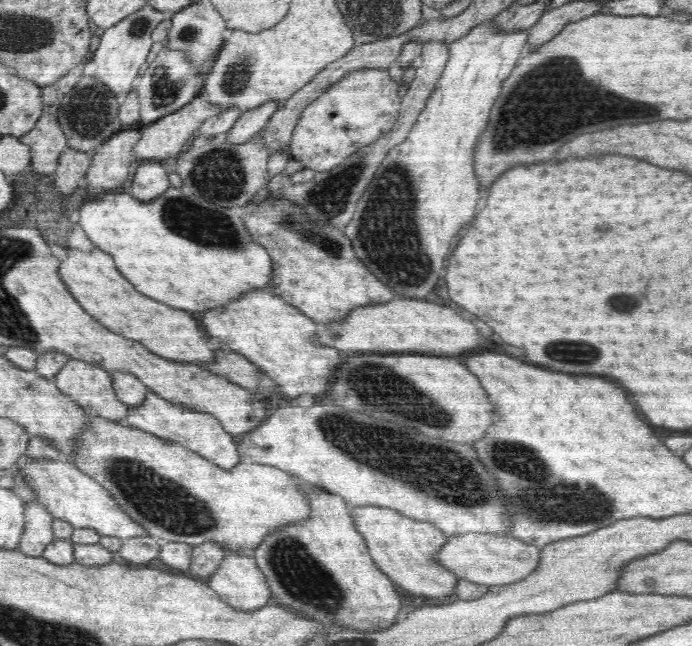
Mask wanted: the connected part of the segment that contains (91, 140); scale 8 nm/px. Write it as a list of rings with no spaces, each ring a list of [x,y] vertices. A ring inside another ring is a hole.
[[[93,76],[83,78],[63,97],[57,119],[61,130],[67,139],[67,148],[74,151],[88,153],[92,148],[98,148],[106,139],[122,132],[123,125],[118,119],[121,98],[101,84]]]

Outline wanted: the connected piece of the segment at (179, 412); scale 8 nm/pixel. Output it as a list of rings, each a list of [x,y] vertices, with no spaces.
[[[148,391],[144,400],[135,407],[127,407],[127,415],[120,420],[120,424],[142,429],[164,441],[178,443],[209,460],[220,468],[231,469],[241,461],[236,450],[234,437],[220,424],[214,415],[208,412],[198,412],[194,409],[180,407],[160,397],[158,393]]]

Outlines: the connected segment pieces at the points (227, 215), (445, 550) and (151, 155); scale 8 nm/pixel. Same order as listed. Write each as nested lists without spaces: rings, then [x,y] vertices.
[[[172,186],[163,193],[152,202],[141,202],[123,190],[110,198],[86,200],[79,208],[77,224],[94,246],[113,256],[120,274],[138,292],[170,308],[201,313],[233,301],[250,289],[269,290],[273,275],[271,256],[263,246],[252,242],[236,208],[215,206]]]
[[[464,533],[449,536],[435,562],[458,578],[487,587],[512,584],[532,574],[540,564],[542,550],[508,534]]]
[[[196,97],[190,104],[186,104],[172,114],[167,114],[162,118],[159,118],[158,122],[152,122],[148,126],[140,127],[140,139],[133,147],[132,158],[144,161],[167,160],[170,157],[177,157],[181,154],[186,147],[194,140],[196,132],[202,127],[202,124],[206,122],[211,116],[220,112],[218,105],[207,102],[202,97]]]

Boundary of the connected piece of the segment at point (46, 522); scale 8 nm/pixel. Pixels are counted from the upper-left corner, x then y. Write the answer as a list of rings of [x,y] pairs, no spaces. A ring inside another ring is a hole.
[[[40,501],[24,503],[25,525],[17,550],[25,556],[42,558],[46,546],[55,540],[52,513]]]

